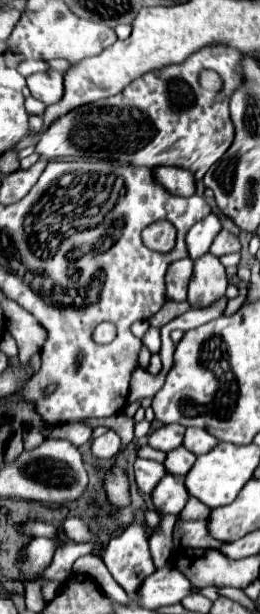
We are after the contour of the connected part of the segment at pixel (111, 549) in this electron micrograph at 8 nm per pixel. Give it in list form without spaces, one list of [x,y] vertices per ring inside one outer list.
[[[135,509],[133,521],[121,537],[107,543],[103,561],[111,571],[113,579],[127,591],[129,597],[135,597],[141,579],[145,579],[153,569],[147,537],[145,537],[145,511]]]

